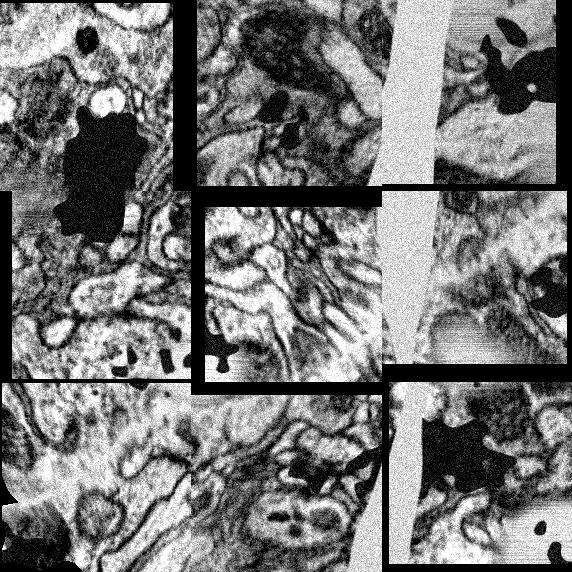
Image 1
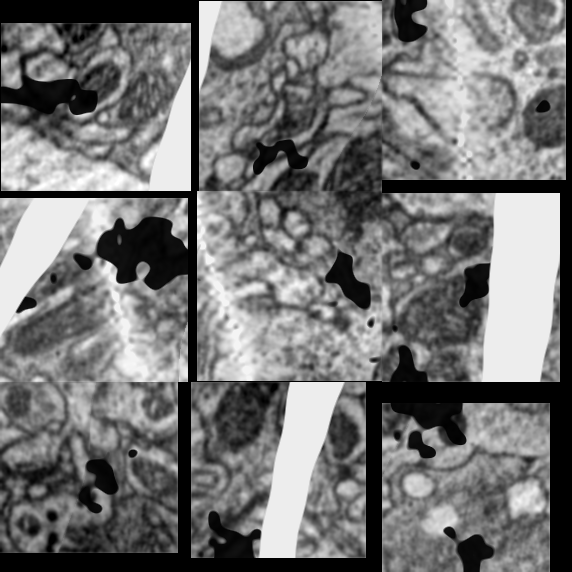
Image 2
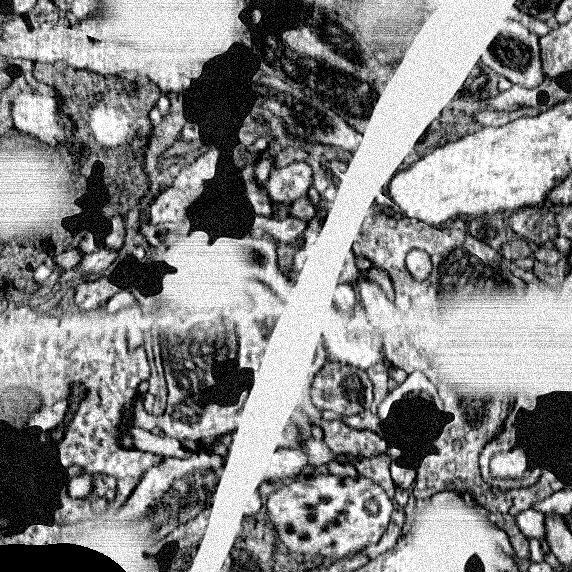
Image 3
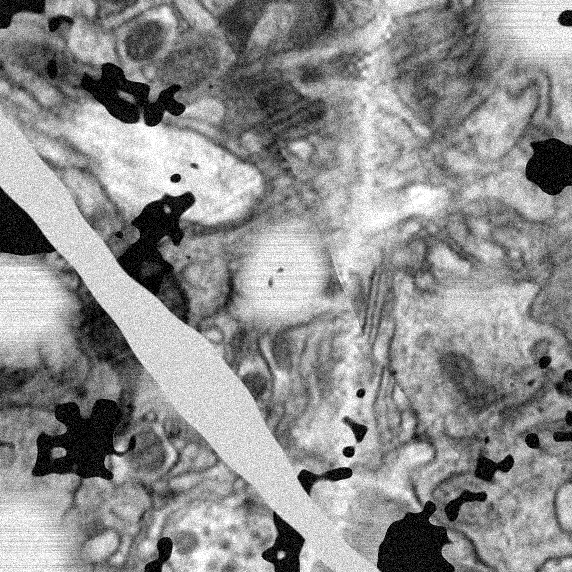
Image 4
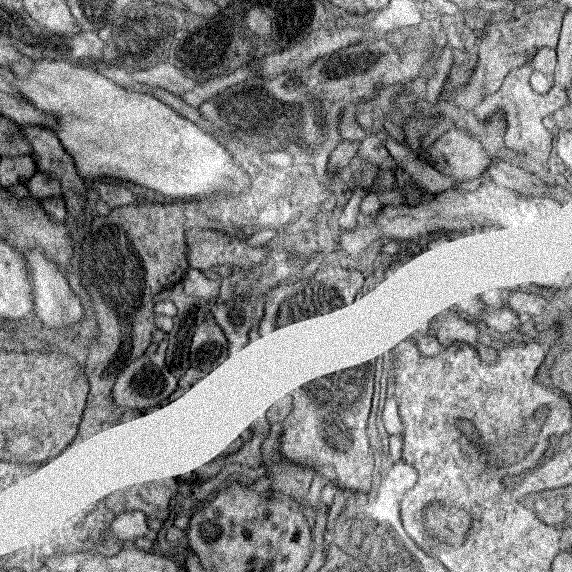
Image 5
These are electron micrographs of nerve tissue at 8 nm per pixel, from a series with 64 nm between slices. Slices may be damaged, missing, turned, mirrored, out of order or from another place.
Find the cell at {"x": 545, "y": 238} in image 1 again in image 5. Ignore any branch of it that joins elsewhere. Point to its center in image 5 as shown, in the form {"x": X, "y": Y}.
{"x": 55, "y": 301}

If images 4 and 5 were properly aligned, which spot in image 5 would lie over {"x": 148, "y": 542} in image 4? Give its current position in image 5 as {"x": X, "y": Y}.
{"x": 176, "y": 530}

